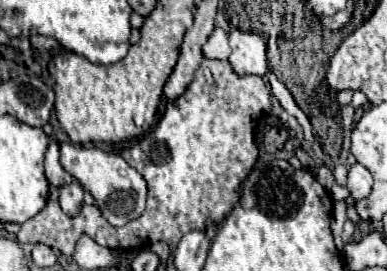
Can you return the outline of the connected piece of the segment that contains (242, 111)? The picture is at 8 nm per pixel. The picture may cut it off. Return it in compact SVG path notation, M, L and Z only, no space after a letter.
M203 59L199 71L195 73L193 83L187 87L187 91L173 103L167 103L165 115L153 129L153 133L139 139L131 149L125 149L121 155L125 161L135 167L149 185L149 197L147 197L147 209L145 213L129 221L125 227L113 227L109 225L99 209L95 205L85 205L81 211L81 217L65 217L57 201L49 201L41 213L31 217L21 225L21 231L17 233L19 243L45 243L51 245L51 249L61 251L63 255L73 253L73 245L77 243L77 237L81 233L89 233L99 245L109 249L141 249L149 243L165 241L169 247L175 247L179 239L193 231L201 229L205 231L209 223L221 223L229 211L239 203L239 187L247 179L249 171L257 162L259 149L256 144L253 129L257 119L263 113L271 113L271 87L265 83L259 75L237 75L229 61L219 59Z

